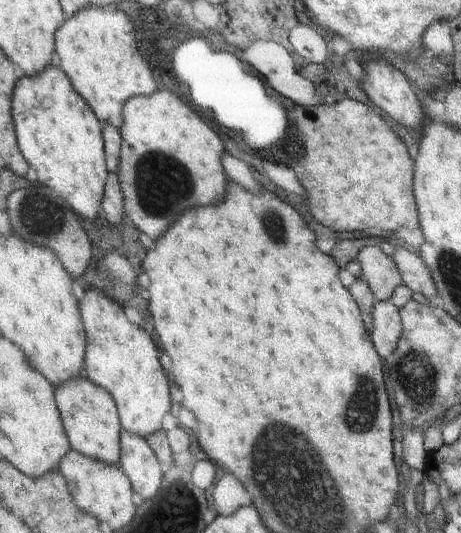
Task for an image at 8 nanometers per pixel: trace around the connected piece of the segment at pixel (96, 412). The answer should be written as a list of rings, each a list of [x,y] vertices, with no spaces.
[[[86,376],[71,378],[62,385],[56,385],[55,393],[71,448],[77,453],[118,465],[122,456],[120,444],[123,425],[112,395]]]

